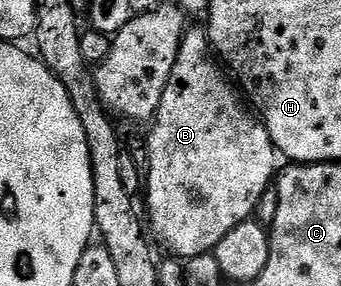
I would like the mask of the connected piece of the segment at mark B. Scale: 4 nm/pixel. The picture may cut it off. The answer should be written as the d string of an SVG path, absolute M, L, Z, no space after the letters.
M191 26L187 30L186 36L182 39L182 48L176 57L176 65L172 65L172 77L168 77L168 85L164 89L164 97L160 97L160 109L158 110L158 114L154 116L152 126L149 128L149 130L151 129L150 144L146 147L146 155L150 158L150 172L147 170L144 175L144 196L146 195L147 207L145 207L145 210L148 212L148 227L152 232L153 238L155 240L158 238L170 250L167 252L171 256L177 257L182 261L191 259L197 255L211 254L216 244L224 237L228 237L228 233L232 233L232 229L236 229L236 225L240 225L243 221L253 216L260 197L270 188L276 179L276 167L274 171L276 152L274 150L274 143L270 140L270 134L266 132L266 124L251 114L247 104L244 102L243 96L236 90L235 84L231 80L230 84L222 76L221 70L223 71L223 68L220 66L219 60L212 54L207 28L205 26Z

